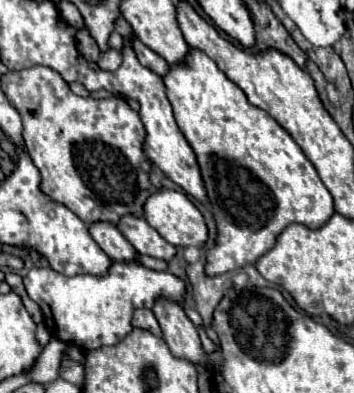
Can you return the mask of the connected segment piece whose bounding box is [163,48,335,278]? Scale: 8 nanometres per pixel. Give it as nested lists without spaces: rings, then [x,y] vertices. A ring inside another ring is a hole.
[[[189,48],[189,54],[183,58],[183,62],[169,66],[163,82],[175,112],[175,120],[197,156],[217,224],[217,242],[205,252],[205,274],[209,278],[239,270],[245,264],[253,264],[259,256],[273,248],[281,230],[291,222],[301,222],[307,228],[319,228],[333,216],[333,198],[303,150],[267,112],[249,104],[245,92],[233,84],[205,52]]]

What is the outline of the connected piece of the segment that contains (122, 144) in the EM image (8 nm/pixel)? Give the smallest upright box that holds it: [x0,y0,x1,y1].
[1,66,155,224]

